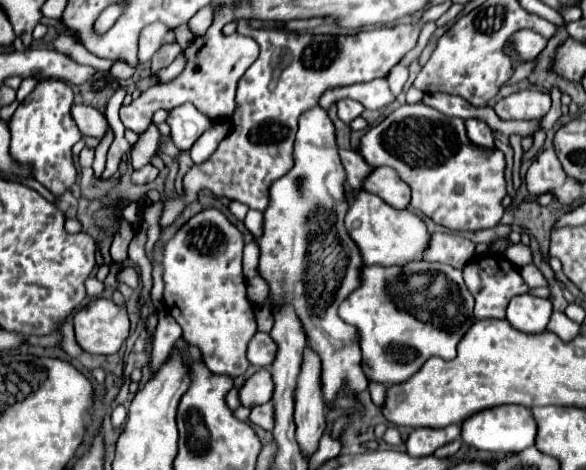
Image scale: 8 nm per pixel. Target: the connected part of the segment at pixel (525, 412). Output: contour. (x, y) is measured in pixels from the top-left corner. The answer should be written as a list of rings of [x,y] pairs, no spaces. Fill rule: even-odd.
[[[523,405],[491,407],[481,413],[475,413],[473,417],[467,417],[461,423],[461,441],[469,447],[473,445],[475,449],[491,451],[491,453],[519,453],[535,443],[535,435],[537,435],[537,425],[529,409]]]

